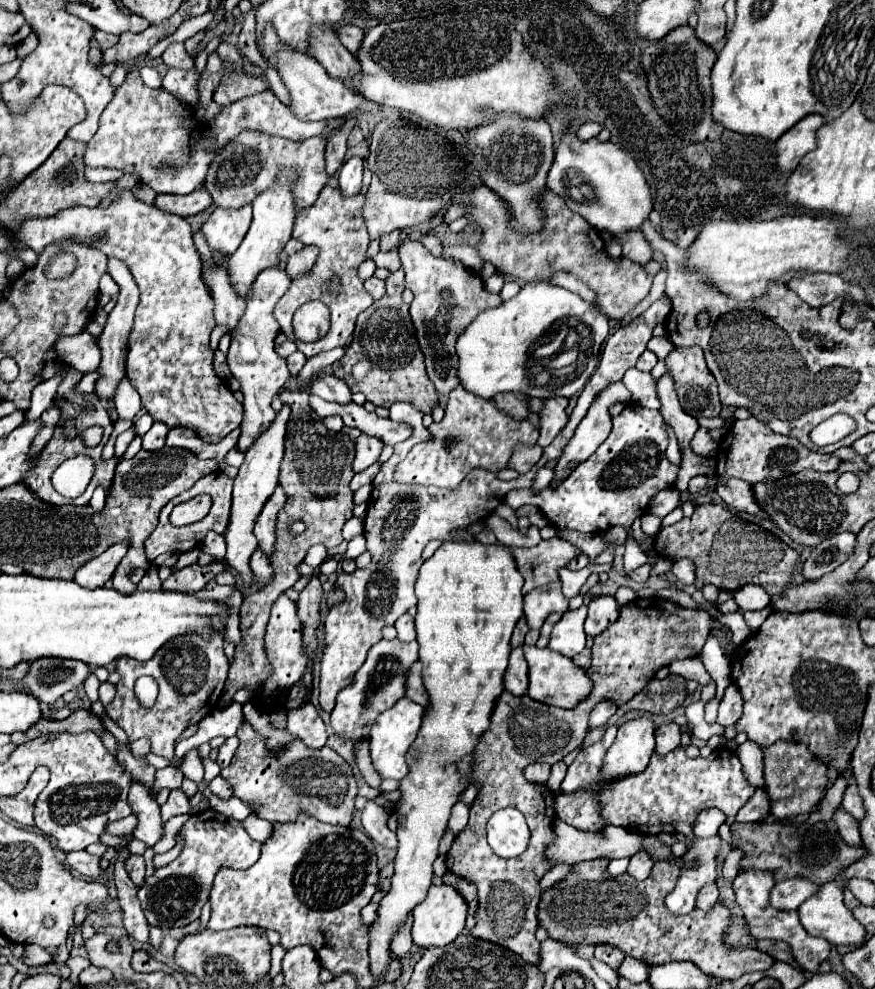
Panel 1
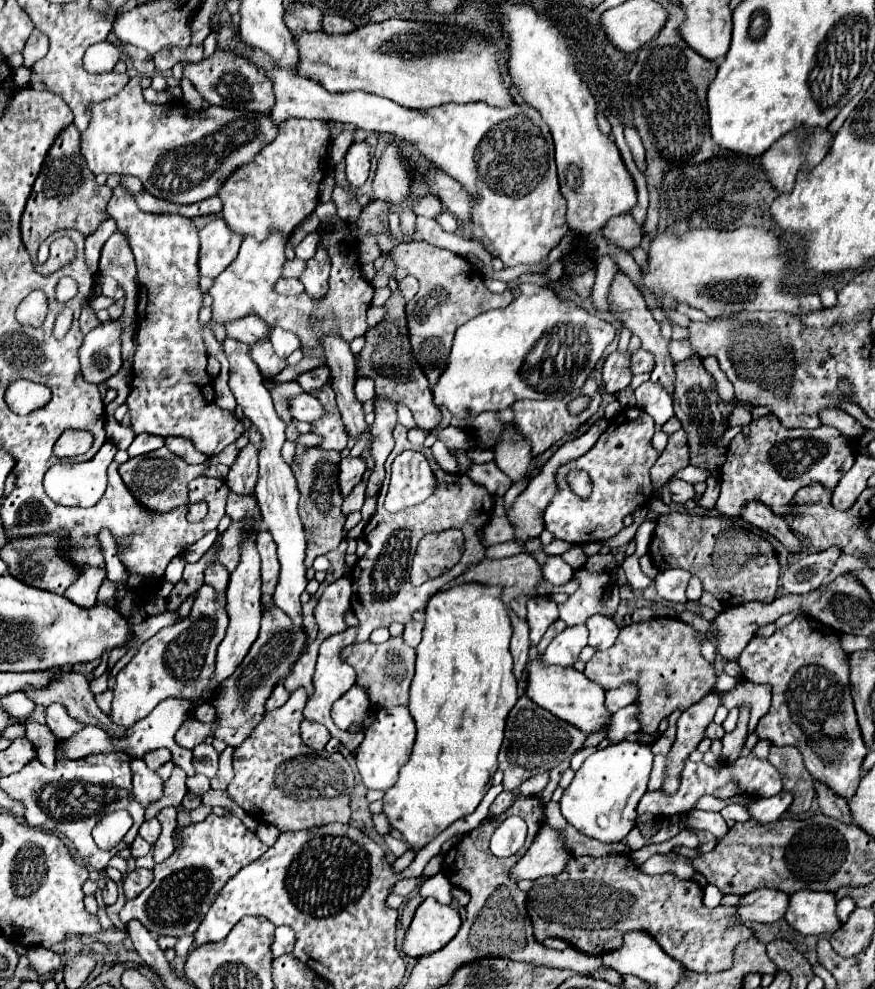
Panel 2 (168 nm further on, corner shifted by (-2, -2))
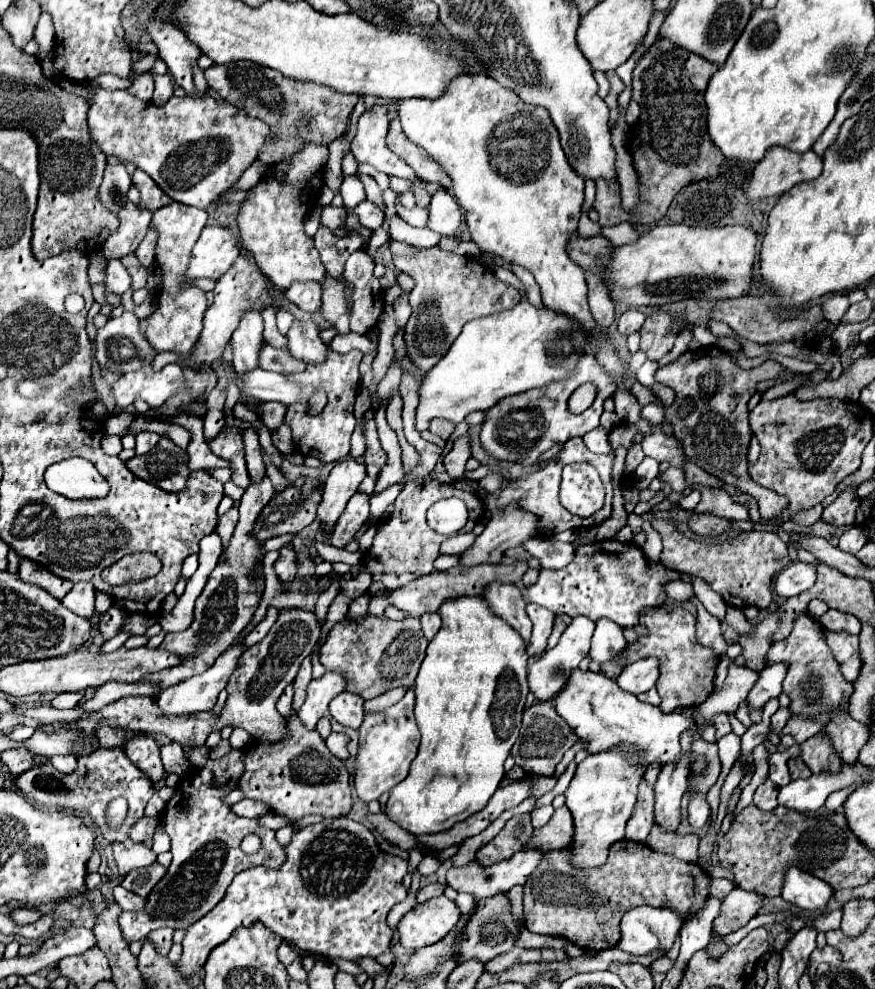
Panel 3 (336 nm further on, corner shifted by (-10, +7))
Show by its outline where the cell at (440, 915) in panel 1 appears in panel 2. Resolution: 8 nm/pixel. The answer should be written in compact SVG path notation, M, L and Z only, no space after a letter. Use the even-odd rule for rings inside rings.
M427 897L415 911L415 917L403 937L403 953L409 957L421 957L439 951L459 931L459 913Z

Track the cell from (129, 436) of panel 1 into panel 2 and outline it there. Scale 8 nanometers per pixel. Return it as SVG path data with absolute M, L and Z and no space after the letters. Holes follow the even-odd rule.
M105 441L105 445L97 451L97 455L91 461L85 463L57 463L53 465L43 479L45 493L61 505L71 505L71 507L93 507L105 493L107 487L107 467L113 461L117 453L117 447L111 441Z

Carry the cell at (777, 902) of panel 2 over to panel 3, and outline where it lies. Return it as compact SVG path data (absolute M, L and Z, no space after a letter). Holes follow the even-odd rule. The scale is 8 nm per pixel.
M733 888L721 902L721 912L715 918L713 928L721 936L731 934L741 926L745 926L755 914L759 914L761 908L763 908L763 894Z

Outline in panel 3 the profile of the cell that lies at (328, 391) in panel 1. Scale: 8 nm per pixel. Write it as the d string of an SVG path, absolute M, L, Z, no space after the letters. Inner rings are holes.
M295 320L295 324L287 332L287 340L287 350L291 352L291 356L303 360L305 364L323 364L323 360L327 358L329 348L321 342L319 330L313 322Z

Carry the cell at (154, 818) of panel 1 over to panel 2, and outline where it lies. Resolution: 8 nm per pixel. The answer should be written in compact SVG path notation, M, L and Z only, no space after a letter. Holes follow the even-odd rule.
M131 759L133 771L133 795L141 805L149 805L151 801L163 795L163 781L161 777L151 771L143 759Z

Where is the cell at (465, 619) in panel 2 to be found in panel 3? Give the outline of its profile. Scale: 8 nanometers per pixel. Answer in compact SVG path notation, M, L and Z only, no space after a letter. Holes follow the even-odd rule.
M461 596L459 600L445 600L439 608L439 616L441 616L441 628L427 646L427 656L419 668L415 688L413 688L415 690L415 718L417 718L417 726L421 732L421 746L419 746L415 760L411 762L411 770L409 770L407 778L391 790L391 796L389 796L387 808L385 808L387 818L391 818L395 824L399 824L401 828L405 828L411 834L435 834L441 830L449 830L455 822L469 818L471 814L479 812L489 802L489 798L495 794L495 790L499 788L499 782L505 776L503 762L509 756L509 750L519 736L521 712L525 708L525 700L527 700L527 692L529 692L529 686L527 686L527 658L529 658L529 654L527 654L525 642L501 616L497 616L491 610L491 606L487 604L487 600L483 596L477 596L477 598L475 596Z

